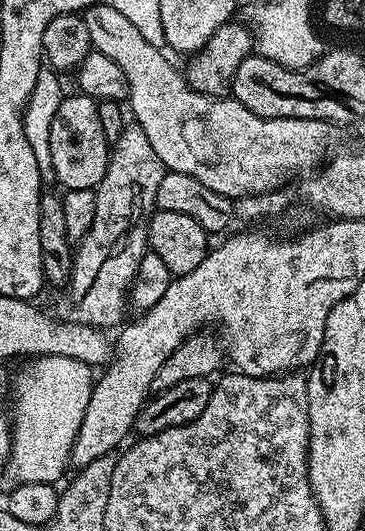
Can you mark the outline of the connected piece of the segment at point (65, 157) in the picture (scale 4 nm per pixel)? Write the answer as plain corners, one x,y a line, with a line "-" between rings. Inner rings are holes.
84,95
76,96
62,96
59,111
51,119
51,167
62,190
96,190
109,162
111,144
103,135
103,123
99,123
98,102

